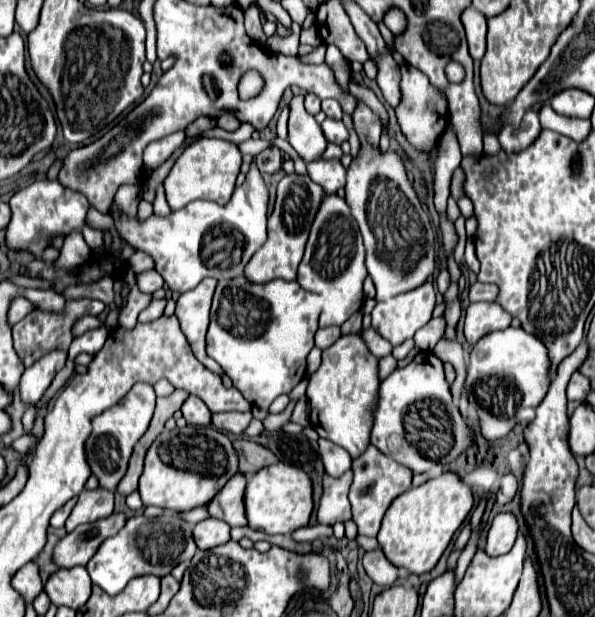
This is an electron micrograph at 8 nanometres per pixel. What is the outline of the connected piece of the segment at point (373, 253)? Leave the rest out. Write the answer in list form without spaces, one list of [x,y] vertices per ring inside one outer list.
[[[362,143],[358,157],[354,157],[348,167],[346,203],[364,237],[366,267],[376,285],[376,299],[390,299],[412,291],[434,275],[436,233],[406,175],[404,157],[400,153],[392,149],[382,153],[380,147]]]

